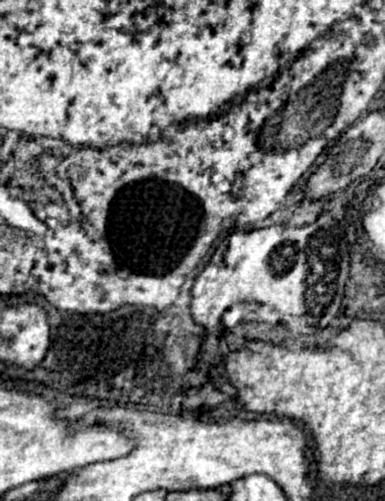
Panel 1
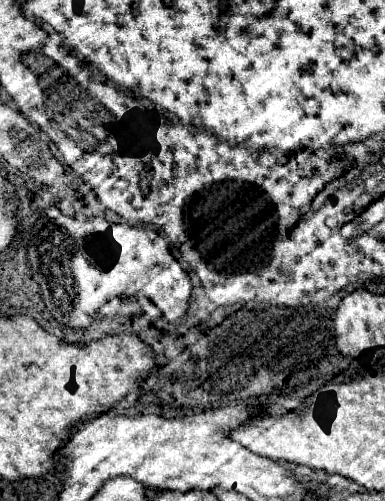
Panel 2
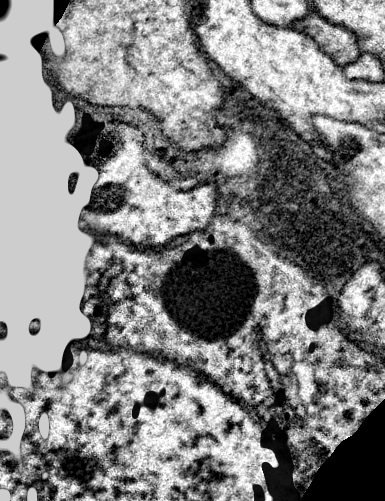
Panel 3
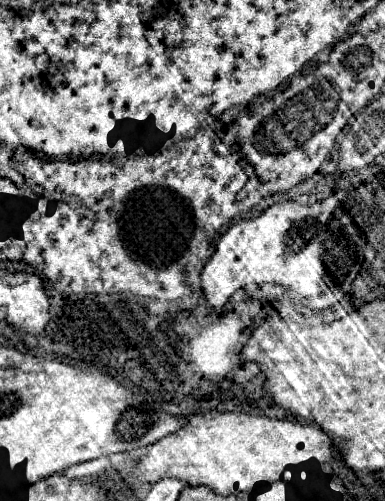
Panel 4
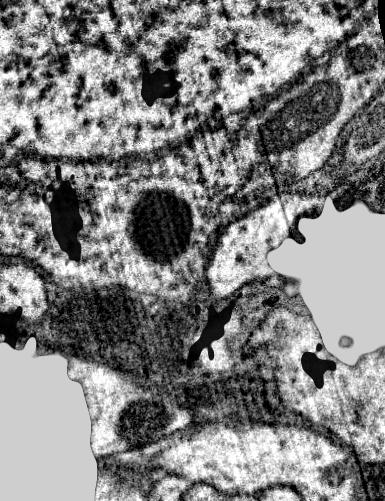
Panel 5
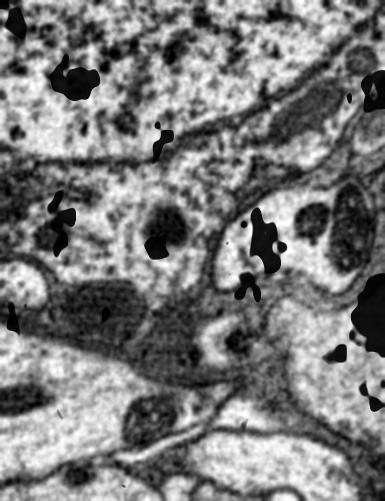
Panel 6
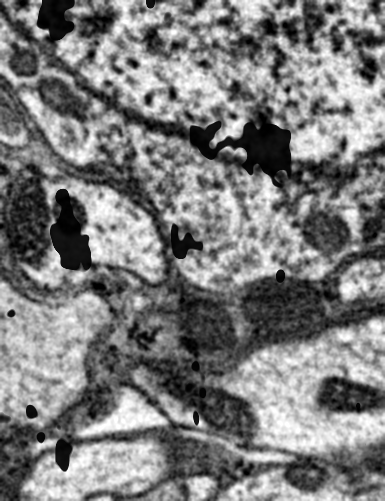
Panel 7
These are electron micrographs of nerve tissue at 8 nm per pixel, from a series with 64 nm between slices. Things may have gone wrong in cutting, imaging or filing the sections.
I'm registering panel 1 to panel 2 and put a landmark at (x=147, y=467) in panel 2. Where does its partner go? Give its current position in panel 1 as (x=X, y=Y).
(x=237, y=467)

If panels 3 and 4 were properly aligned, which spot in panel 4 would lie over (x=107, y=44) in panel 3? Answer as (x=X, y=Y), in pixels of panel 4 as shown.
(x=382, y=369)

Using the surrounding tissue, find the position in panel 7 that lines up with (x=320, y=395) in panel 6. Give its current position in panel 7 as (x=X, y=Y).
(x=64, y=395)

